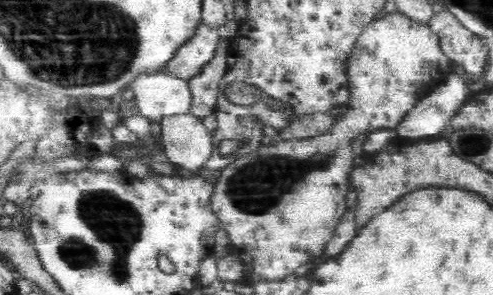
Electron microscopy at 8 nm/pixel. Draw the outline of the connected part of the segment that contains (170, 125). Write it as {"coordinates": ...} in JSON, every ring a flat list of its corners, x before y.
{"coordinates":[[189,114,161,120,161,144,170,162,187,170,199,170,212,155,212,136,204,121]]}

